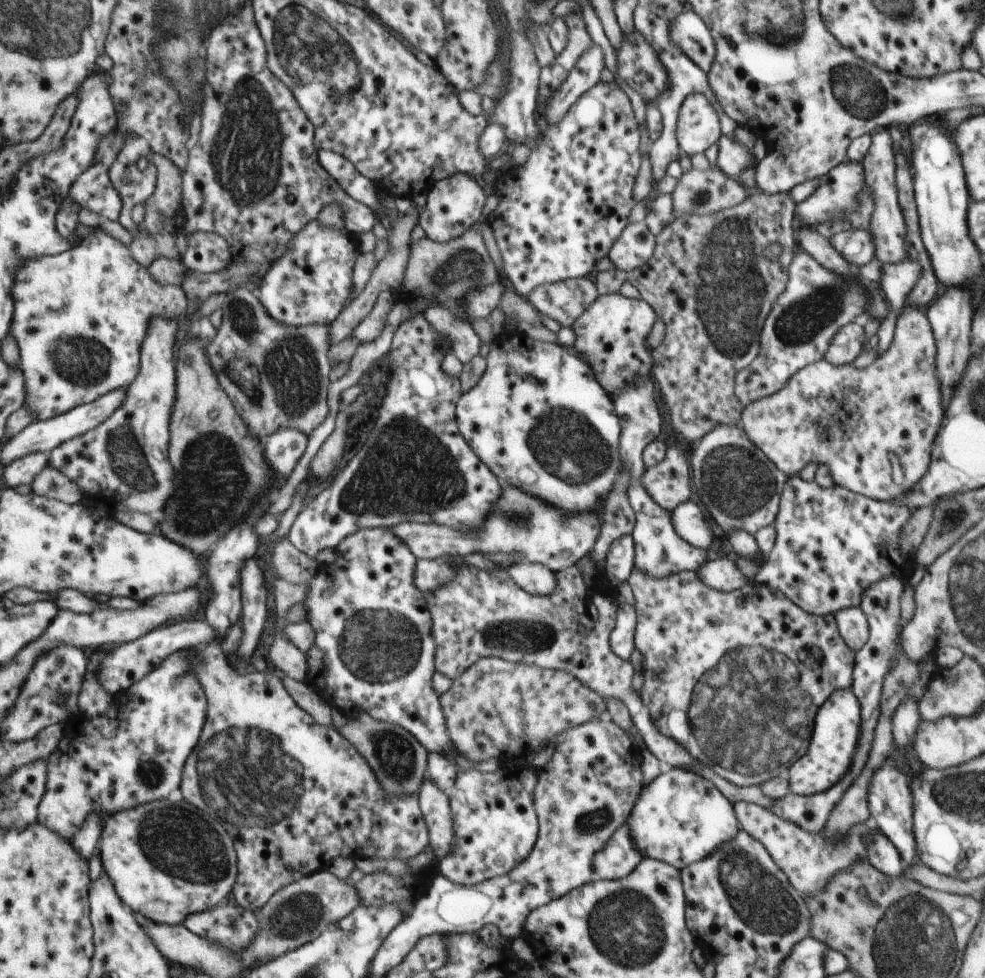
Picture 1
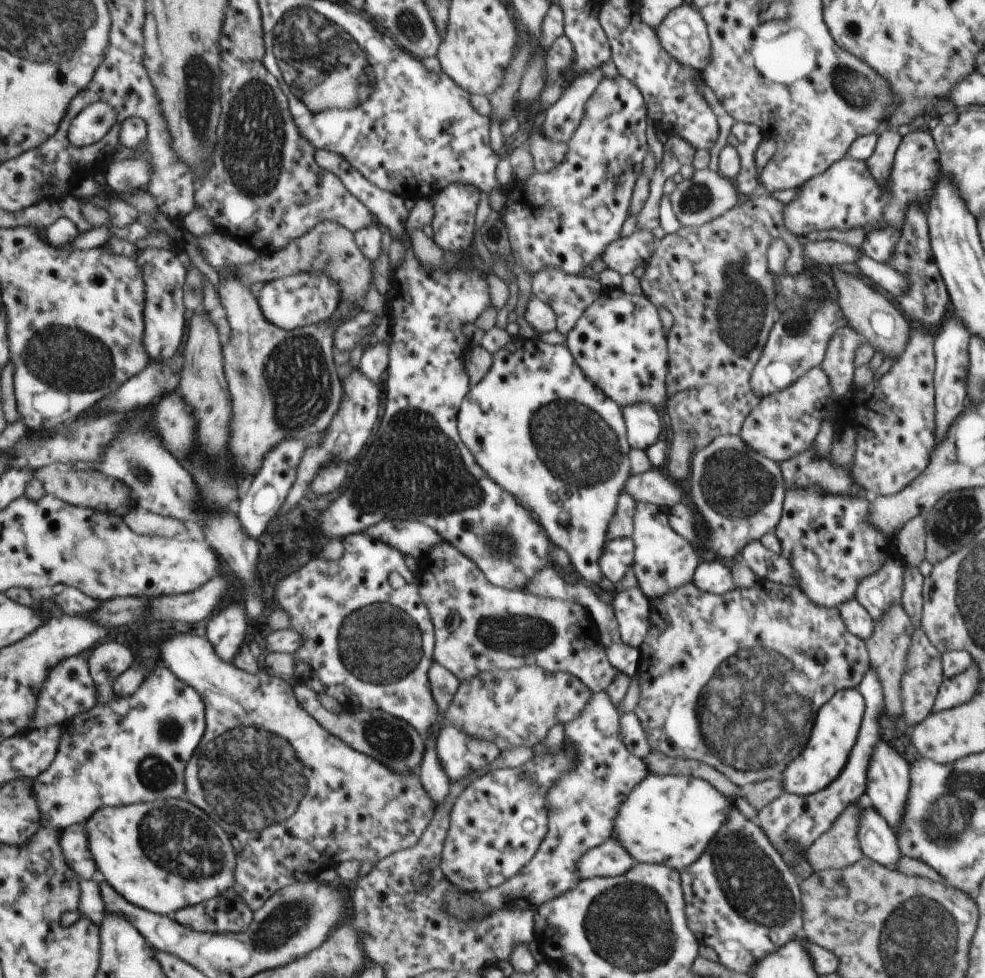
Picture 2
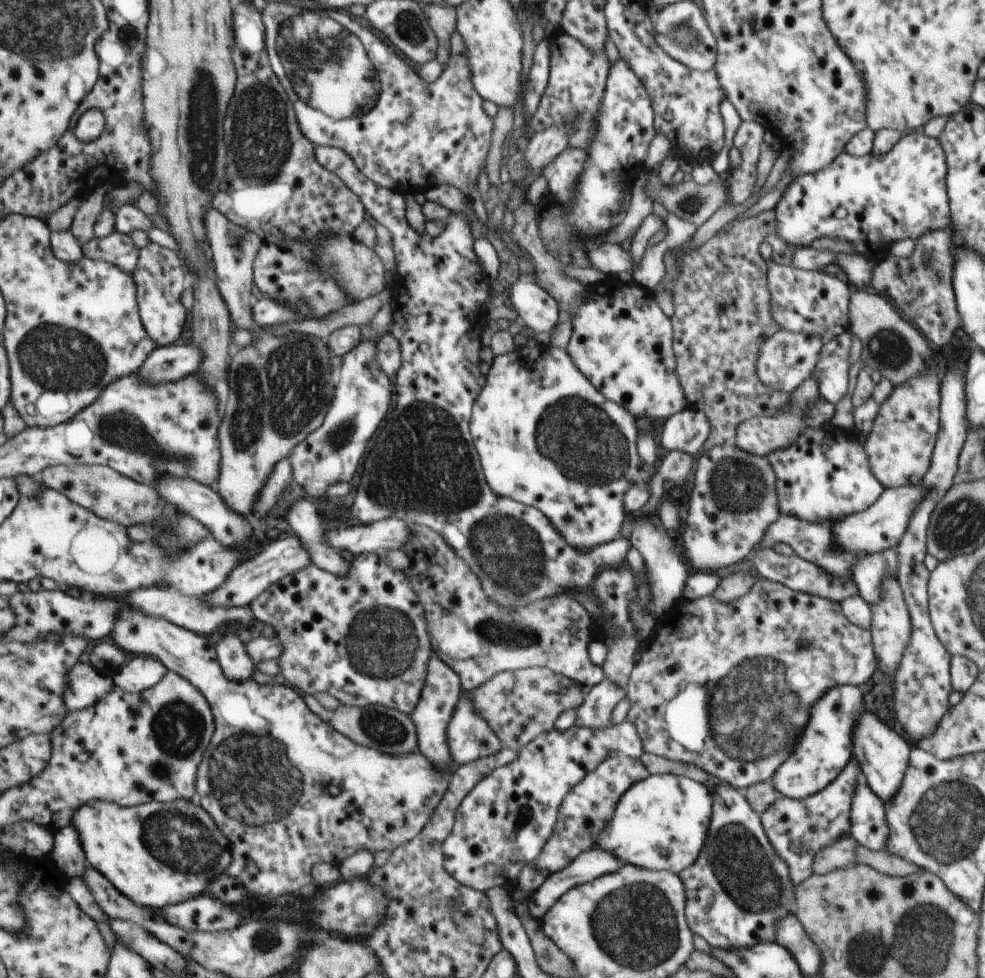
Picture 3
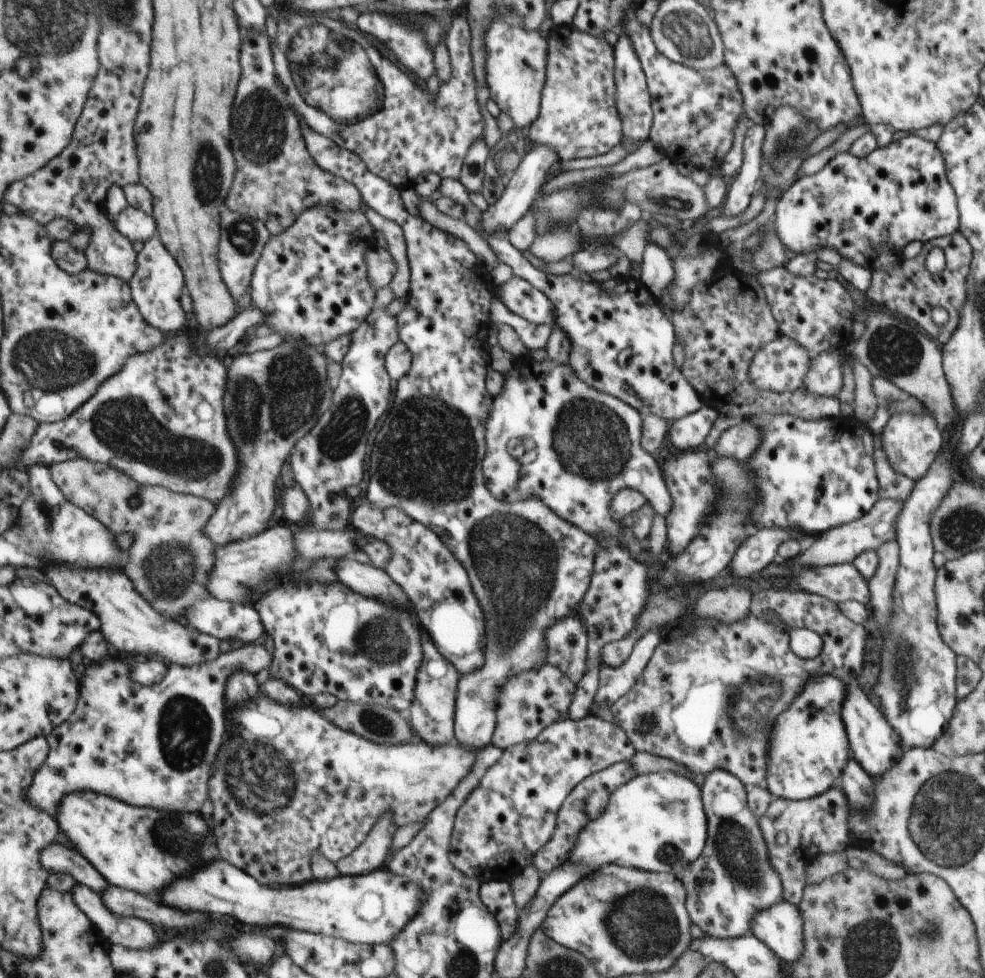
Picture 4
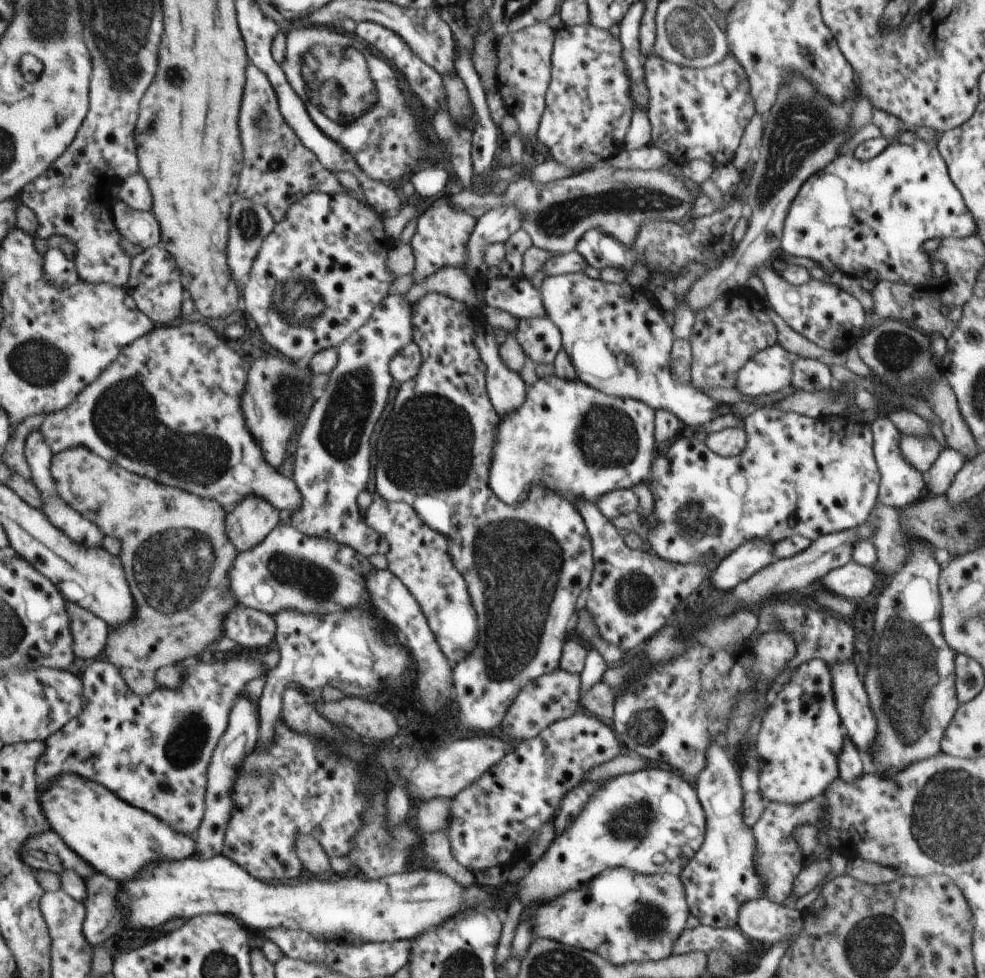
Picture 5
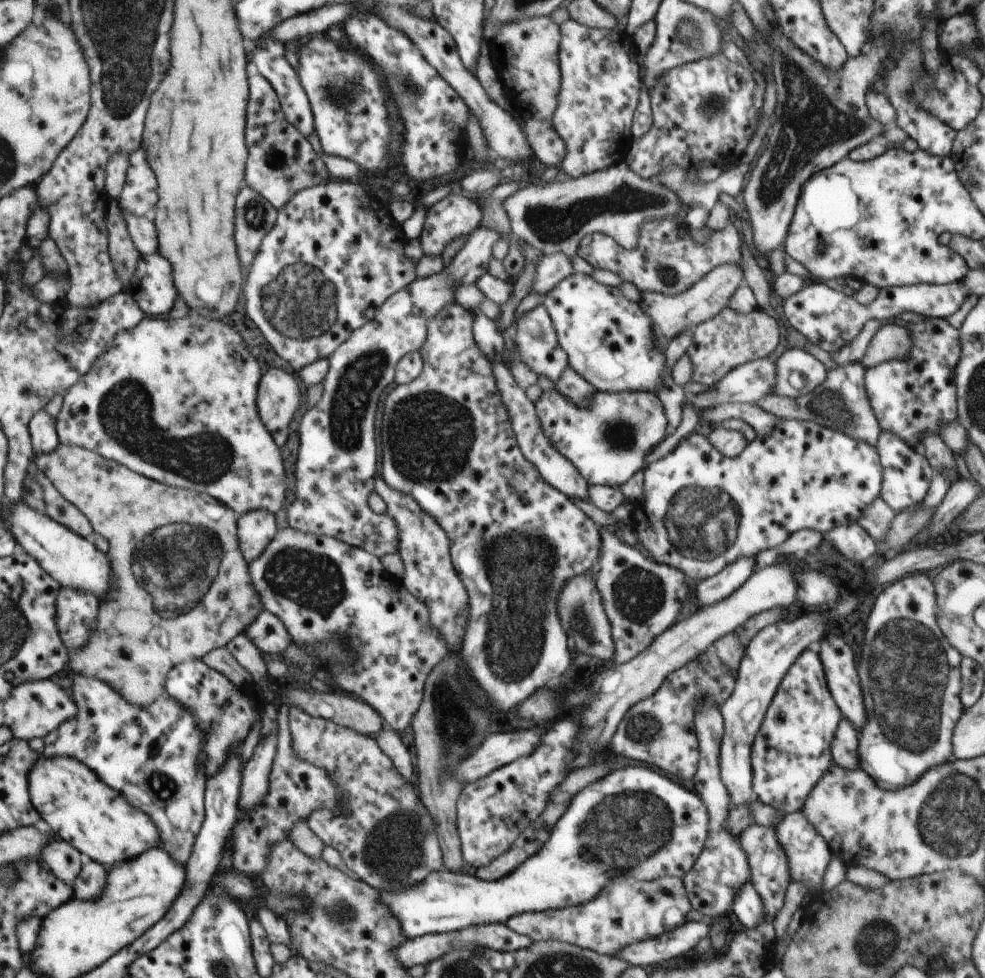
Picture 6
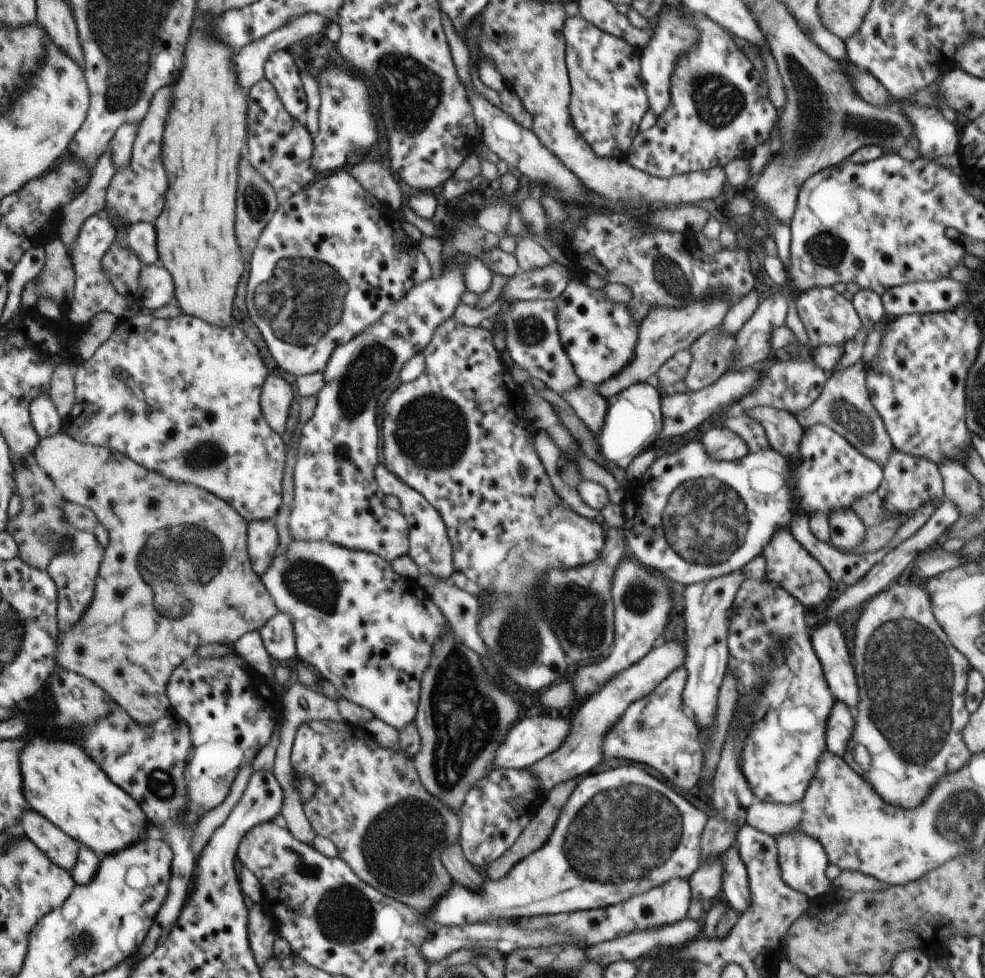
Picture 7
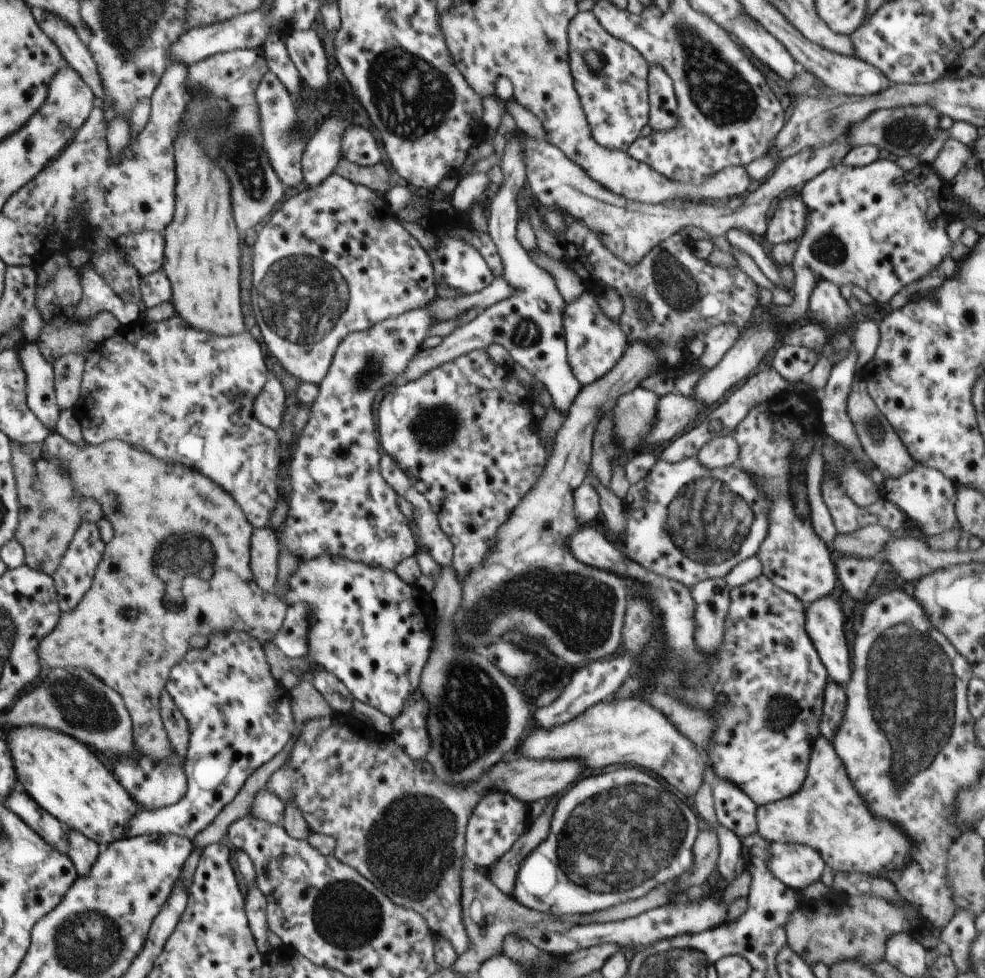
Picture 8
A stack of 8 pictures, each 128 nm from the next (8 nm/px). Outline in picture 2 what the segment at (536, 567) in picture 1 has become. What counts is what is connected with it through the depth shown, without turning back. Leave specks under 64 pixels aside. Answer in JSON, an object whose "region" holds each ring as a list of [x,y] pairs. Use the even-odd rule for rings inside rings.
{"region":[[[554,567],[538,571],[529,582],[529,586],[526,586],[526,591],[538,597],[550,597],[563,601],[582,603],[582,606],[585,606],[585,609],[590,614],[593,614],[595,625],[598,626],[598,630],[601,632],[601,639],[609,661],[613,663],[613,666],[618,671],[625,672],[631,678],[636,676],[641,654],[639,647],[634,648],[623,643],[615,615],[618,605],[611,605],[608,601],[601,599],[590,586],[586,586],[583,582],[569,583],[565,581]]]}

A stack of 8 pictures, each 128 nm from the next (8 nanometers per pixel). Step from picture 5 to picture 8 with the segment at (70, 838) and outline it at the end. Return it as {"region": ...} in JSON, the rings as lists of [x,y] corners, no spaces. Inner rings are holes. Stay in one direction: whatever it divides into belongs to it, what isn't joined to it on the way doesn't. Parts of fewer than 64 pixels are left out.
{"region":[[[46,726],[8,729],[6,735],[21,775],[21,790],[30,794],[42,808],[70,829],[98,843],[110,846],[131,837],[133,820],[140,814],[140,808],[105,757],[69,733]]]}

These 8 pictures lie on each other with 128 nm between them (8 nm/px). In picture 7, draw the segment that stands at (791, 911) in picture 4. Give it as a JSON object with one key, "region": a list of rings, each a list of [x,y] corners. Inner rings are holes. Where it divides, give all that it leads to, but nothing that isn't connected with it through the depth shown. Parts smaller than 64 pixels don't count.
{"region":[[[736,844],[724,854],[724,891],[728,904],[735,911],[746,912],[750,906],[750,889],[744,861],[737,852]]]}

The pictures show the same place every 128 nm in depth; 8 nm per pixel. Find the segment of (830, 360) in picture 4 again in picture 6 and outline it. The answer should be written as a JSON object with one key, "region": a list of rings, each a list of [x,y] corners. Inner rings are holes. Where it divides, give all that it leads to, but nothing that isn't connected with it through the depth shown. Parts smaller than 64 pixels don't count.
{"region":[[[792,348],[784,352],[776,362],[776,380],[771,388],[771,394],[794,398],[801,394],[812,392],[819,384],[824,382],[830,372],[824,363],[818,361],[812,354],[804,349]],[[798,376],[804,376],[808,380],[803,389],[794,389],[788,380]]]}

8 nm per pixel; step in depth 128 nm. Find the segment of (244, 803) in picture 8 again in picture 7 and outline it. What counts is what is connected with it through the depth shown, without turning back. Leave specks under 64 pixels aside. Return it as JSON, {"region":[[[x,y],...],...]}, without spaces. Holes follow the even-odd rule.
{"region":[[[296,683],[283,697],[285,721],[280,728],[283,733],[281,743],[279,744],[276,756],[274,773],[278,780],[282,783],[285,790],[285,805],[283,808],[283,816],[287,819],[287,826],[294,833],[298,840],[305,843],[313,844],[318,836],[317,830],[314,828],[312,820],[307,815],[305,809],[305,800],[302,791],[297,783],[299,782],[298,772],[293,763],[293,750],[297,741],[297,734],[301,726],[312,721],[346,721],[350,725],[364,725],[372,721],[374,718],[373,711],[366,707],[361,707],[357,703],[353,703],[350,699],[342,697],[336,701],[328,696],[324,696],[322,692],[314,690],[302,683]]]}

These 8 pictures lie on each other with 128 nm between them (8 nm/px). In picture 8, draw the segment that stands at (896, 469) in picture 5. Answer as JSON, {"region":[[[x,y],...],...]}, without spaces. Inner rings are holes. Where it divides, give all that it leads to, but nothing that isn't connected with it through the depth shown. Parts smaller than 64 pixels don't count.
{"region":[[[914,464],[914,468],[897,478],[888,478],[881,487],[881,496],[904,512],[925,535],[937,536],[942,532],[954,530],[961,526],[956,518],[954,500],[959,485],[946,478],[942,472],[922,464]]]}

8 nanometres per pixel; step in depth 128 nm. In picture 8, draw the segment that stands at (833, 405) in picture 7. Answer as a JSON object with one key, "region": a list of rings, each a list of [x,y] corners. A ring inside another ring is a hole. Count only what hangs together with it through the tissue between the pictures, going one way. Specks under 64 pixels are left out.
{"region":[[[861,372],[856,374],[855,380],[852,382],[846,408],[848,408],[848,416],[852,420],[852,426],[856,428],[858,440],[860,440],[866,456],[868,456],[873,466],[876,466],[884,474],[885,479],[897,478],[914,468],[914,464],[917,463],[912,460],[912,456],[906,450],[906,446],[902,444],[902,440],[898,438],[898,434],[896,434],[890,422],[882,416],[874,400],[872,400],[870,394],[866,391],[866,382]]]}

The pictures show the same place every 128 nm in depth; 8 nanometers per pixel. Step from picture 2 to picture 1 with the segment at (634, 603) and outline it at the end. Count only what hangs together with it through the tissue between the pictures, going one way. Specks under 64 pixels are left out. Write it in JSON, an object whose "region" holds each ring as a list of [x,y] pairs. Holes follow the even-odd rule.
{"region":[[[620,603],[617,611],[617,622],[609,642],[618,658],[628,661],[635,649],[635,632],[637,612],[635,604]]]}

